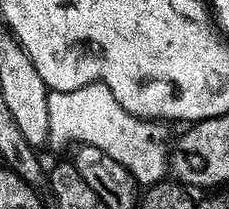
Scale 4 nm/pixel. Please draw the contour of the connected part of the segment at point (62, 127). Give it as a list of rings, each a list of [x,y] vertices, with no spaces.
[[[88,85],[62,93],[50,92],[47,111],[51,115],[50,146],[80,143],[99,147],[99,151],[107,151],[115,163],[123,163],[141,187],[162,180],[170,172],[170,126],[162,120],[148,121],[145,117],[136,117],[123,107],[123,103],[119,103],[119,99],[115,99],[105,85]]]

